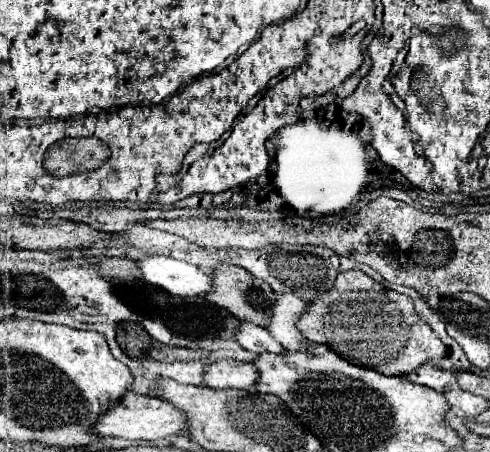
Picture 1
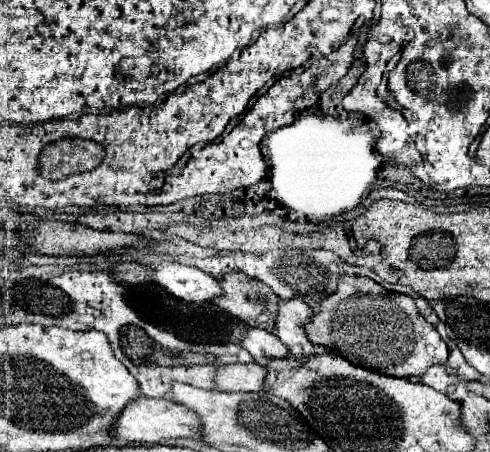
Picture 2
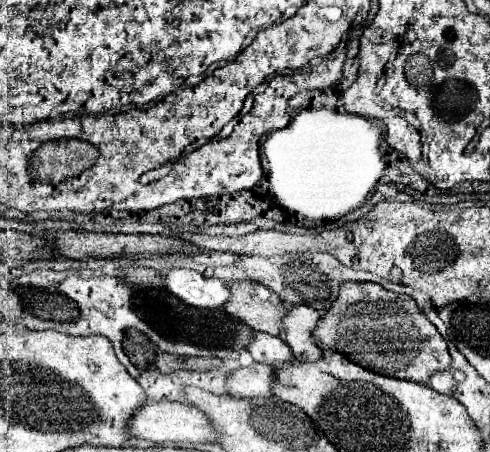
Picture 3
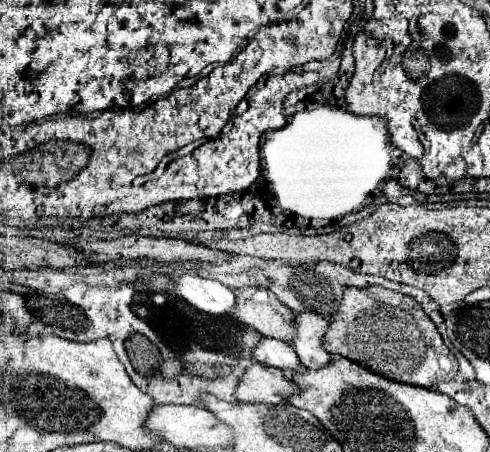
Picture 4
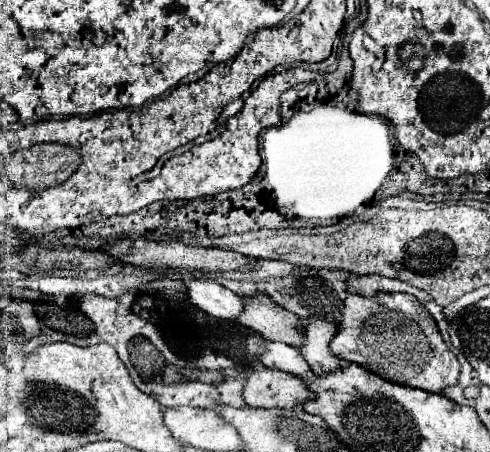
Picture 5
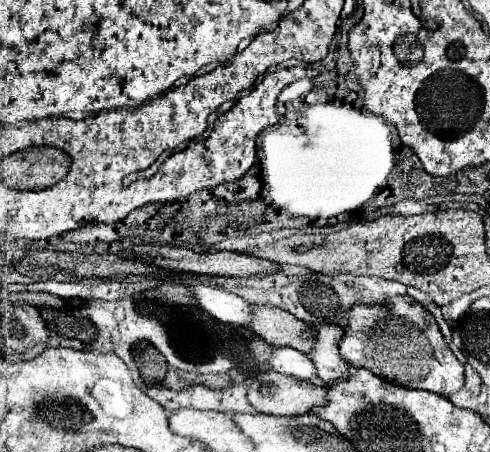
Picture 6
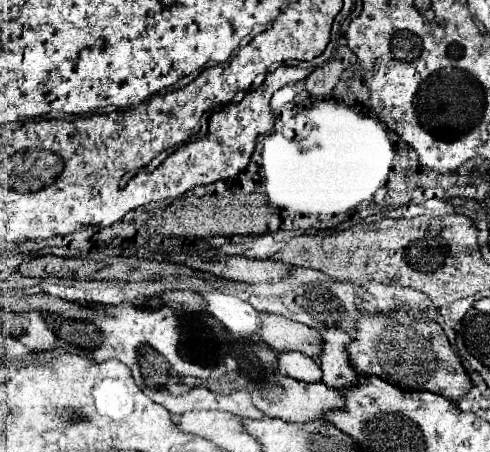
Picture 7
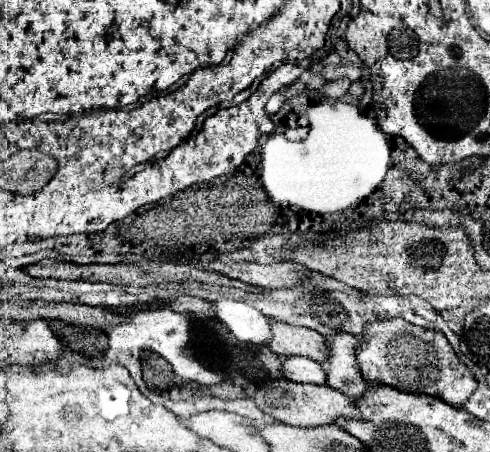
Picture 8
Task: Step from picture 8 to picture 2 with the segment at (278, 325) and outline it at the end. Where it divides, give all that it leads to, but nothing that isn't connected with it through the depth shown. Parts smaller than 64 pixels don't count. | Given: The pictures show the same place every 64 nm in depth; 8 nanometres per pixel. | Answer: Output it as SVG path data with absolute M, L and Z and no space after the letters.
M228 272L220 278L222 296L216 306L230 312L248 326L272 330L280 298L264 282L242 272Z

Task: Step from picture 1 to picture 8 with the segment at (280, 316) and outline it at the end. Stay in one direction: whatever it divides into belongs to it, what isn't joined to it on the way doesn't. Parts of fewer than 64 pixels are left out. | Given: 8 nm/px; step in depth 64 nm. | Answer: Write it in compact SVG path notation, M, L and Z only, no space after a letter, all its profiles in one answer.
M336 334L336 336L330 336L328 338L328 360L324 362L324 370L326 370L326 384L340 390L342 394L346 394L348 398L358 398L360 394L366 392L368 388L368 382L360 376L360 368L358 368L358 362L356 362L356 350L358 346L358 338L352 336L352 334Z

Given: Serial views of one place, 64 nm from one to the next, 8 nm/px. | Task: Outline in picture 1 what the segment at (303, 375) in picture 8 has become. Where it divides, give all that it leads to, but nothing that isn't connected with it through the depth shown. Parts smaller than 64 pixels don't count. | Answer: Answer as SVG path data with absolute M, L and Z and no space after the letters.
M240 322L240 328L236 332L236 342L252 352L252 354L262 354L262 352L284 352L284 348L266 332L266 328L252 324L252 322Z

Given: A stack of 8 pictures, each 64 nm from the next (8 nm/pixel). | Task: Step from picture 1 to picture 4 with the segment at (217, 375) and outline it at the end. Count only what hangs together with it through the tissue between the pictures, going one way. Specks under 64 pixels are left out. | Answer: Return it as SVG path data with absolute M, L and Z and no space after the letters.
M258 362L244 370L236 384L236 398L240 402L278 404L290 394L296 394L296 384L292 384L282 370Z

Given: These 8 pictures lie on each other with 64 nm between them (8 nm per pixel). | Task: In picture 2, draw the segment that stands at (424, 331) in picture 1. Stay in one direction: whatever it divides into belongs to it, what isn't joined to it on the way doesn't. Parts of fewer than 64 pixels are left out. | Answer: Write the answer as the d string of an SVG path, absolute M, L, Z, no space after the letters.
M340 276L338 288L332 296L328 296L314 316L306 322L306 336L312 344L322 344L330 350L340 352L348 362L356 366L364 366L368 370L382 372L386 376L396 378L416 378L426 372L432 364L444 364L448 360L446 342L440 338L436 328L428 324L416 310L414 298L406 294L396 294L386 290L382 284L366 278L366 276Z

